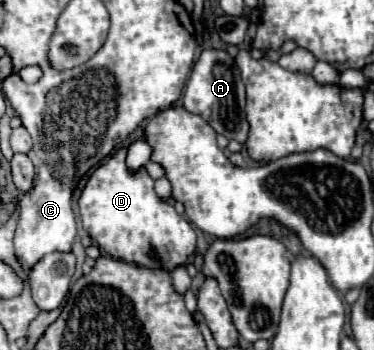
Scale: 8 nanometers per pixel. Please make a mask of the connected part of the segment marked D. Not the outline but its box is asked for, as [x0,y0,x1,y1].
[79,149,195,271]

